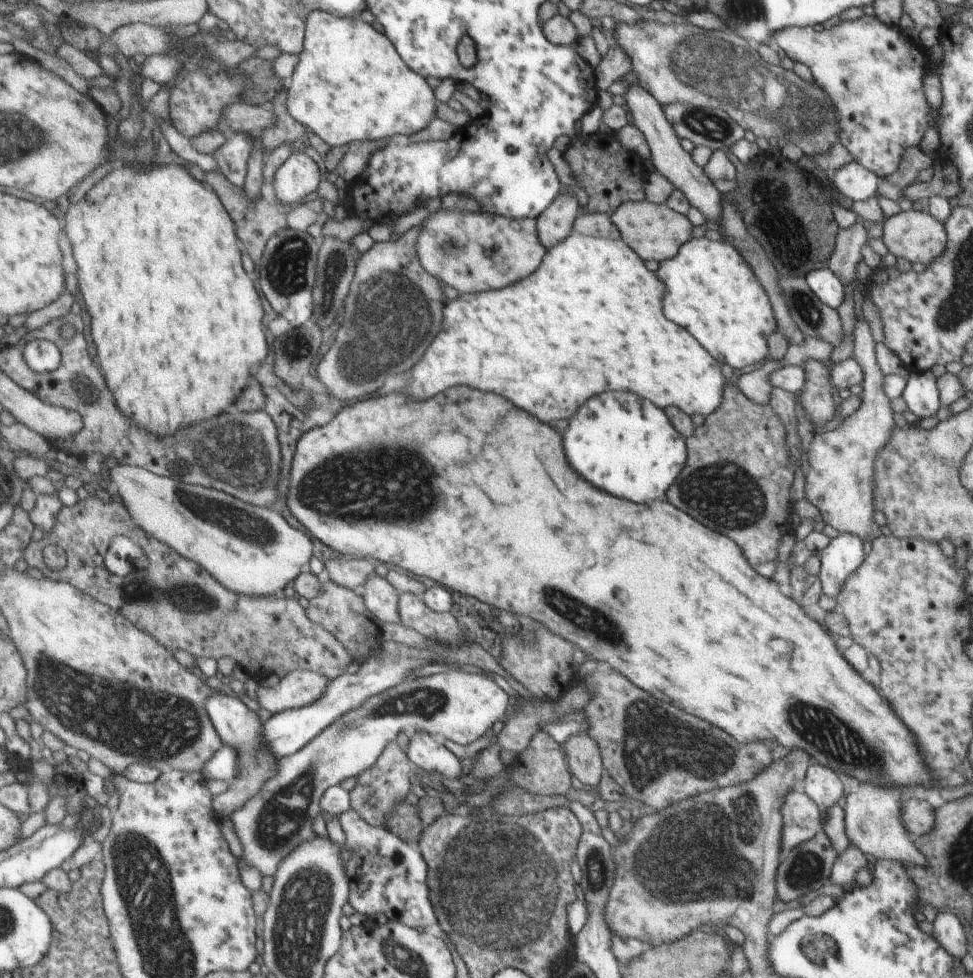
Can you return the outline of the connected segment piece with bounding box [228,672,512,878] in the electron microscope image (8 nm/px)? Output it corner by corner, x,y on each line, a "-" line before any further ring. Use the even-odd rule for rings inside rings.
443,672
409,679
383,695
369,698
357,710
339,718
307,747
277,761
273,776
261,786
259,793
228,817
233,823
243,850
237,860
245,866
257,869
263,877
275,877
282,863
295,852
297,847
318,838
315,832
315,820
323,812
321,800
325,792
330,787
339,785
345,778
357,777
363,770
369,769
369,766
372,766
381,752
387,748
388,743
396,738
399,730
403,730
408,736
421,731
429,735
438,734
445,740
467,745
479,738
491,724
495,724
495,720
507,716
511,705
510,691
497,678
461,672

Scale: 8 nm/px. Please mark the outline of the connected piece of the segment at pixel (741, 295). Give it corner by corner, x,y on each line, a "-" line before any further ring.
691,238
680,247
675,257
659,261
654,274
664,284
665,314
669,314
677,326
685,326
685,330
689,330
689,334
697,338
697,343
721,365
727,364
732,369
741,370
755,362
765,361
765,338
775,326
771,302
767,302
768,296
759,288
749,266
743,264
741,256
731,244
727,244
727,240

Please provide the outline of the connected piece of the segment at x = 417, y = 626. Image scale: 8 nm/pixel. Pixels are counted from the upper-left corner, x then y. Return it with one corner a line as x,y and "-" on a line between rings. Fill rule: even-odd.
399,593
397,611
402,626
413,629
421,636
437,639
452,648
461,646
457,643
459,626
450,613
436,613
425,607
423,600
413,593
-
453,620
453,622
451,622

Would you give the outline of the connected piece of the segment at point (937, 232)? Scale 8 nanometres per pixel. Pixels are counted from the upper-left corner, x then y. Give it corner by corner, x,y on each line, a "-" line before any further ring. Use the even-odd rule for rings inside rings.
907,210
889,216
883,222
882,241
888,252
898,258
903,258
919,264
931,264
942,253
947,245
947,231
942,222
937,222
928,213
924,211

